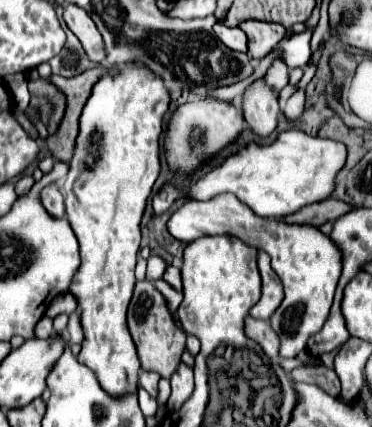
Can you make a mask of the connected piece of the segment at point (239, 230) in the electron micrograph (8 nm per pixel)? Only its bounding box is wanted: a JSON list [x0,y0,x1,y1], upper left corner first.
[166,193,340,357]

